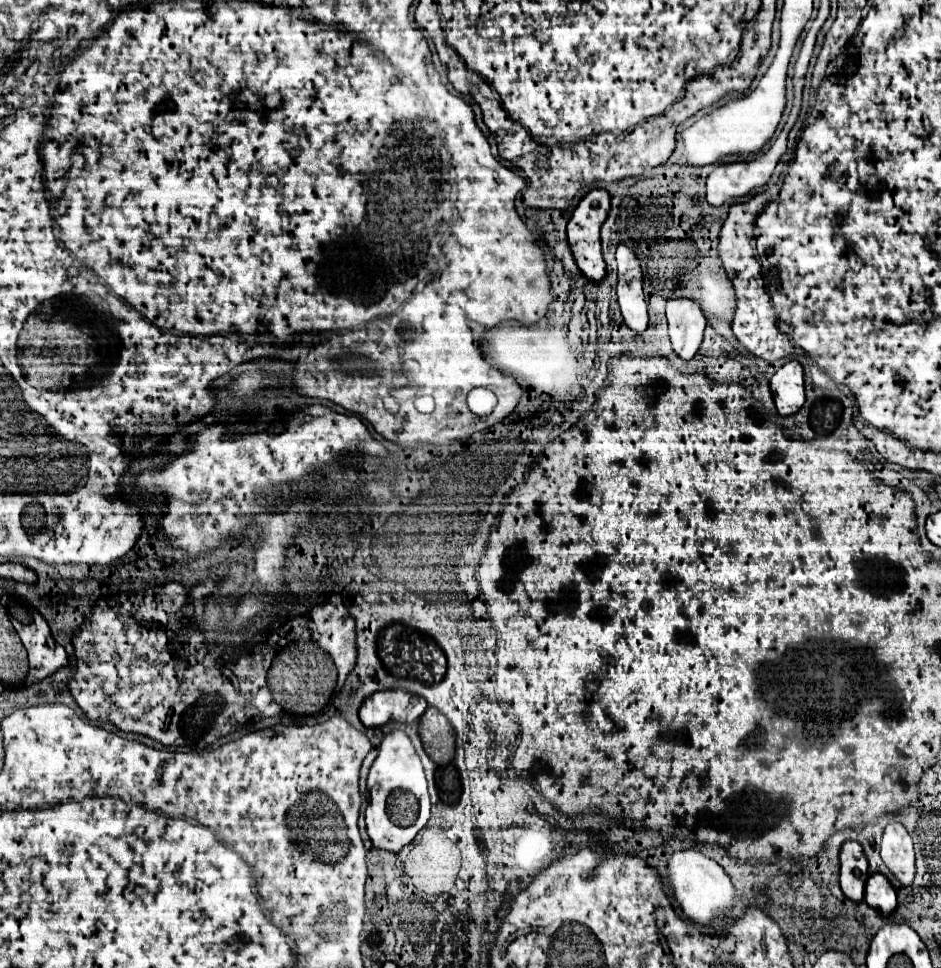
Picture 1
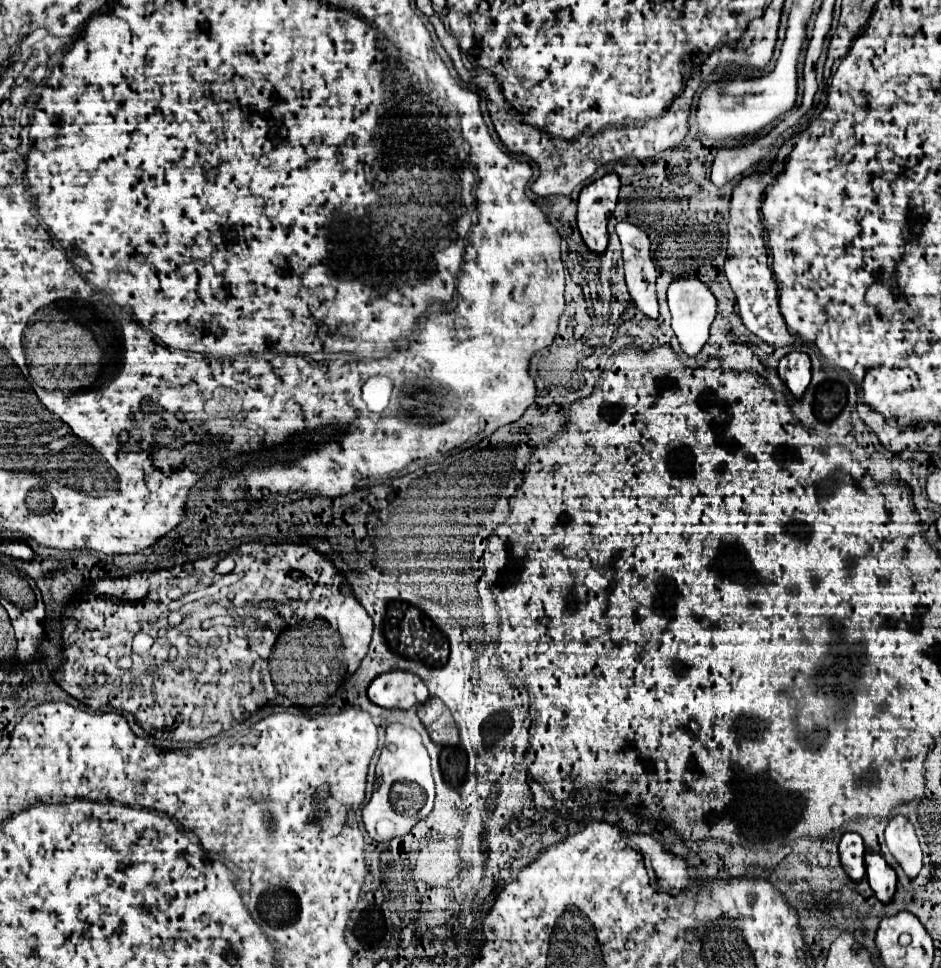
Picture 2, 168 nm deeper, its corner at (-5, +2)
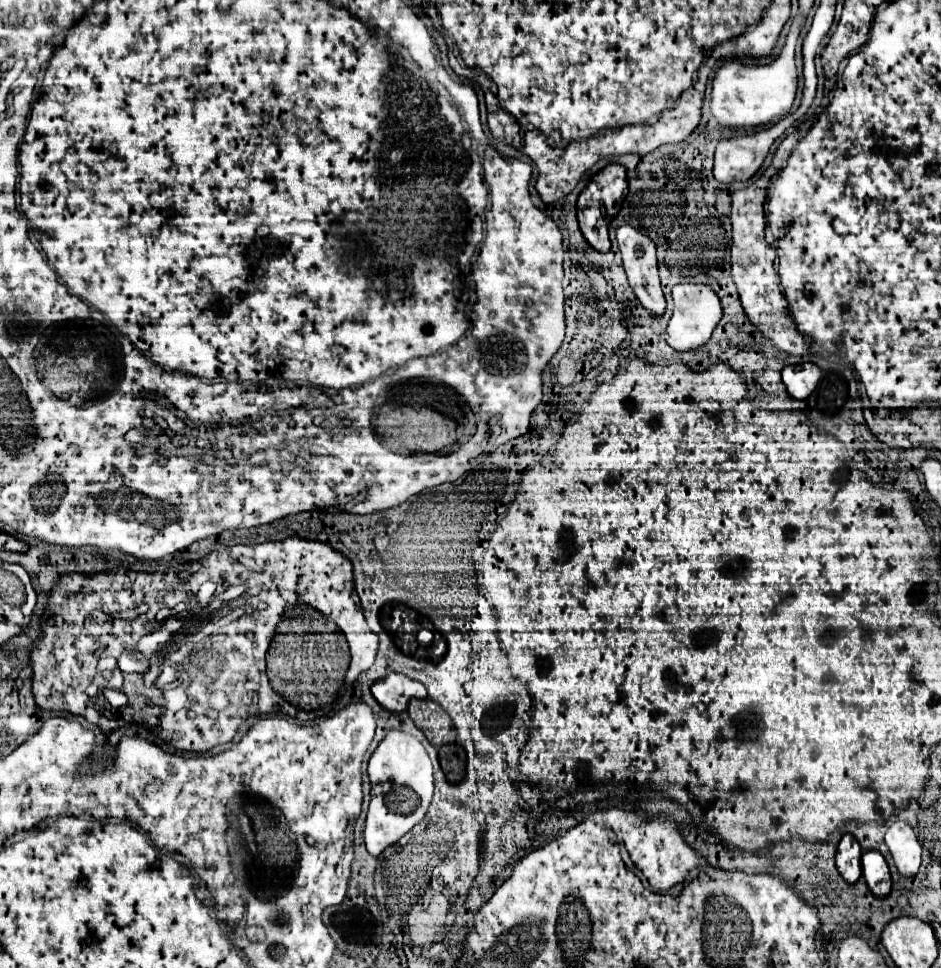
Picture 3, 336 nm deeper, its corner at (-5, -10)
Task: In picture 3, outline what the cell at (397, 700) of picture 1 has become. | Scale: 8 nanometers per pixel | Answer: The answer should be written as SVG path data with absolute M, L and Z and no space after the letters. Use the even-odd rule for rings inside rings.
M387 674L371 686L377 702L389 712L403 712L411 698L427 698L427 690L421 682L411 680L403 674Z

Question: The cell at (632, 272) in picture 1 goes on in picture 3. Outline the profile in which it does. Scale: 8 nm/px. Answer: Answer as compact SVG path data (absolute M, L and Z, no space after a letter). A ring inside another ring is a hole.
M621 224L617 228L617 242L635 296L649 312L657 316L663 314L667 302L659 282L659 268L653 240L647 234L633 228L631 224Z

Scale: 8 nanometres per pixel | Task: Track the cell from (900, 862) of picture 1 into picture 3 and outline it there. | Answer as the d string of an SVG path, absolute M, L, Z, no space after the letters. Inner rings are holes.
M897 820L889 826L885 842L899 872L903 876L915 876L921 866L921 844L915 830L907 822Z

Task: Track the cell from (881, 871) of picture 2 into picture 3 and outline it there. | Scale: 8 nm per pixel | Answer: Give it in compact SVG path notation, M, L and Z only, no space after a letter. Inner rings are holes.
M877 850L863 852L863 876L875 896L887 896L891 892L891 874L885 858Z

